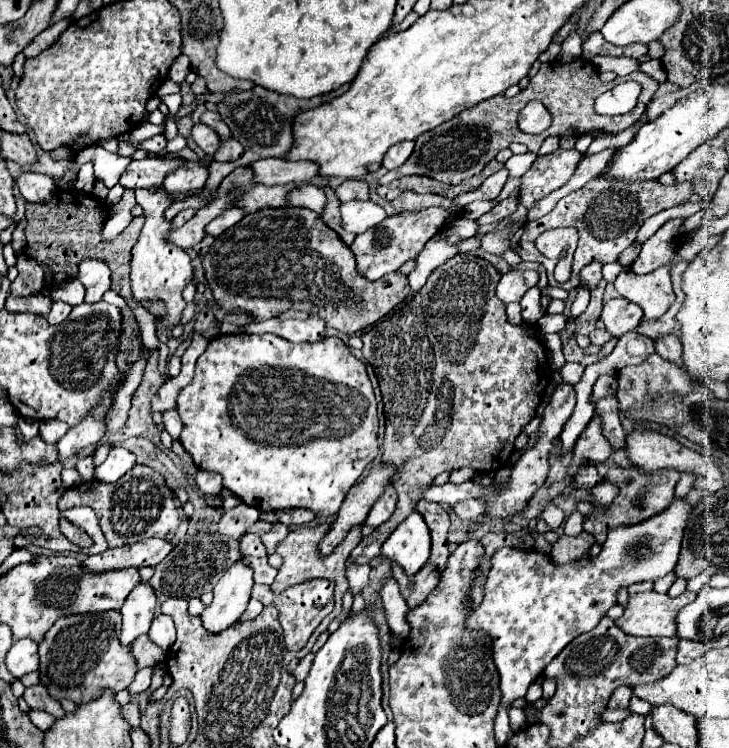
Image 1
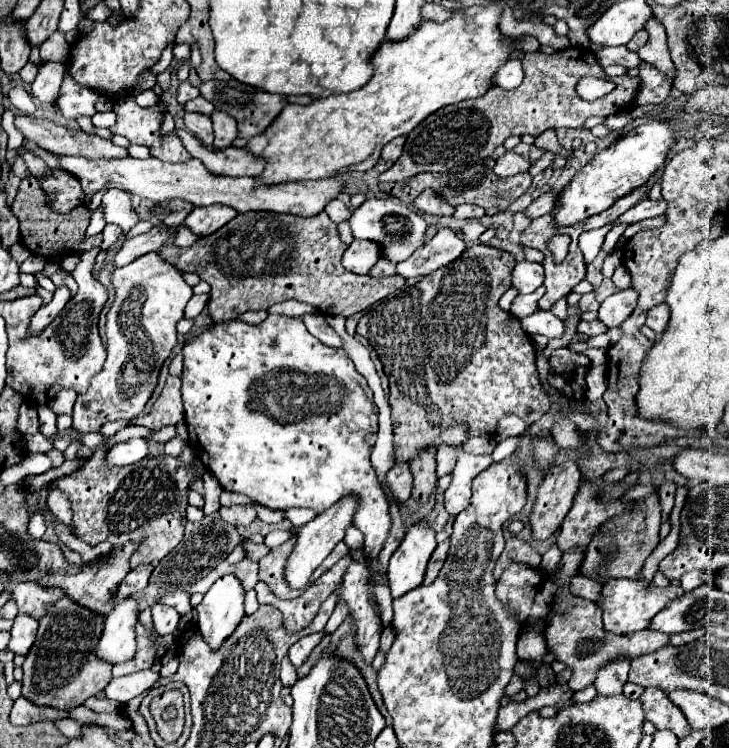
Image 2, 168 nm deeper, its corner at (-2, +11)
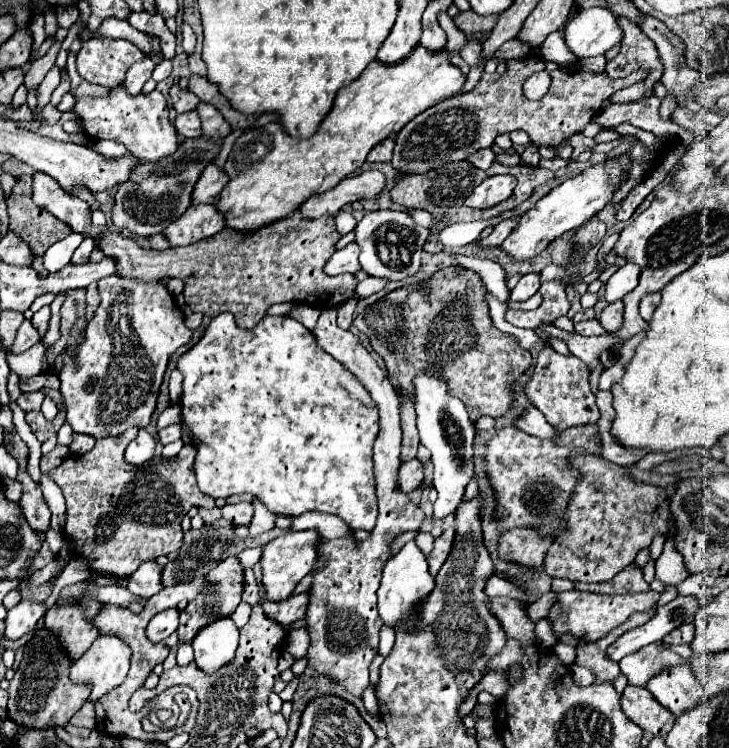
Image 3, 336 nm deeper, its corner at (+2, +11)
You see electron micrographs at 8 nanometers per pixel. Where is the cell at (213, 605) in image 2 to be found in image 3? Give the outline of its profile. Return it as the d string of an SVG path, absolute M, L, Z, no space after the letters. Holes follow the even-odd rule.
M232 619L216 621L208 629L200 629L192 641L194 663L204 673L216 673L220 667L232 663L238 647L238 629Z

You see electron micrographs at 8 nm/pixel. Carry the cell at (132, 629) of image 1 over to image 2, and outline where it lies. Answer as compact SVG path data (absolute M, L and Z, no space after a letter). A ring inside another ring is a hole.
M124 599L116 603L114 609L108 613L108 619L104 623L104 633L96 647L96 653L100 653L100 657L112 663L132 659L132 653L136 651L134 627L138 623L138 615L140 609L136 599Z

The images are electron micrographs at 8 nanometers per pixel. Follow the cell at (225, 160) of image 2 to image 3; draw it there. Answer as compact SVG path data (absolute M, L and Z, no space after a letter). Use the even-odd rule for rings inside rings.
M214 163L208 165L192 191L192 205L214 203L220 189L224 189L224 181L228 181L228 177L224 177L224 171L218 169Z

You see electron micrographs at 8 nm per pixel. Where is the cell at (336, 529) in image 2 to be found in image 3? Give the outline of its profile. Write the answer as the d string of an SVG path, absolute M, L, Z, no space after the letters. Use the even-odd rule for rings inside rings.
M286 531L284 535L268 541L262 549L262 587L266 591L268 601L284 601L292 595L294 587L310 573L312 565L318 559L316 545L320 541L320 535L316 531Z

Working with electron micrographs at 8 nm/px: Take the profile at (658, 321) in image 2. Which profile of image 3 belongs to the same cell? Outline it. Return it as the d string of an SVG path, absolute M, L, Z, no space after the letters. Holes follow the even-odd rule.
M648 293L648 295L644 295L644 297L640 299L640 317L642 317L644 321L650 321L654 309L660 305L660 299L662 299L660 293Z

